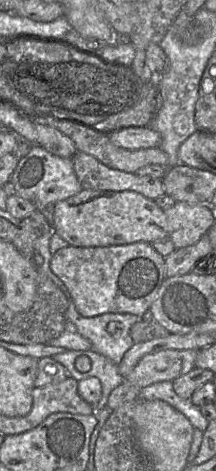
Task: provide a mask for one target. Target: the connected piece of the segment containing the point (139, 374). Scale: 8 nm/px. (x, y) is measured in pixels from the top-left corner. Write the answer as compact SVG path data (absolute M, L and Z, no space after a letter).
M161 350L145 355L124 378L139 389L151 384L173 381L195 367L199 350Z

